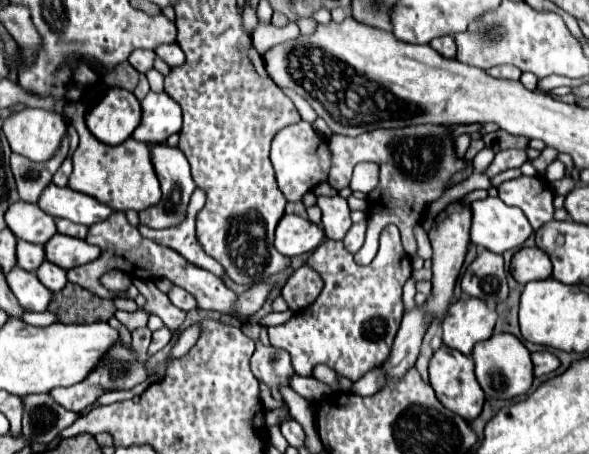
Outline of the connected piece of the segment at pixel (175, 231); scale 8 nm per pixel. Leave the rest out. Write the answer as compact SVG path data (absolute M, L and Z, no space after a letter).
M197 188L191 196L191 202L187 206L187 216L181 224L171 226L171 228L161 228L161 230L155 230L155 228L149 228L149 226L139 226L139 232L145 238L151 238L151 240L155 240L163 246L177 250L191 264L213 272L217 278L223 278L225 270L219 266L219 262L215 258L211 258L209 254L205 254L205 250L201 250L201 244L197 244L195 216L203 208L203 204L205 204L205 192Z

